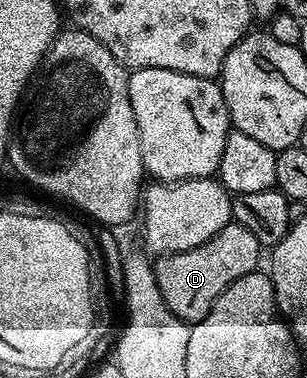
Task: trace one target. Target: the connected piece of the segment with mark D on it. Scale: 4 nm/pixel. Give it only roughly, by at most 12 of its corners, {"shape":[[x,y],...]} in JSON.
{"shape":[[234,223],[154,262],[167,308],[205,319],[237,279],[260,268],[261,246]]}

